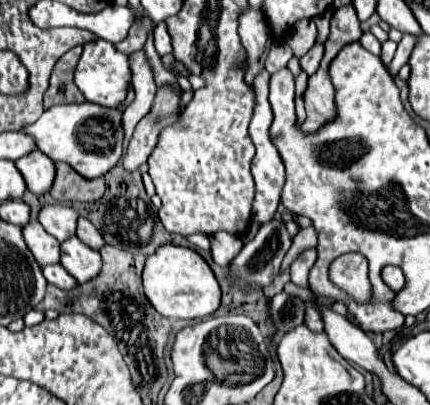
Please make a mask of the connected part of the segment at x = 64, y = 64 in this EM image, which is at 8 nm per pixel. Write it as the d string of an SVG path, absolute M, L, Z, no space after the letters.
M75 46L57 60L49 80L49 88L45 92L45 108L51 108L53 104L79 104L85 100L73 84L73 72L79 62L81 50L83 46Z

